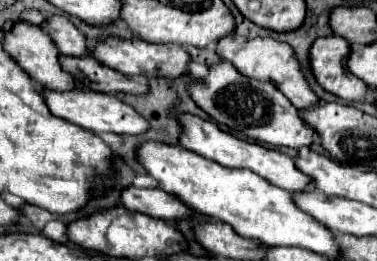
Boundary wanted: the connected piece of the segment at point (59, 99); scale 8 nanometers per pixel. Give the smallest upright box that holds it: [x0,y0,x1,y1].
[40,88,150,134]

